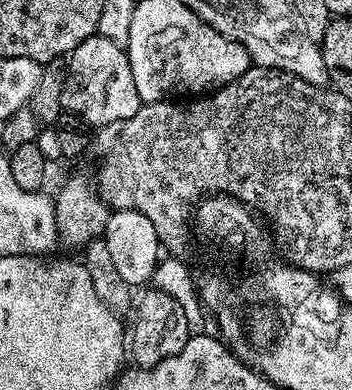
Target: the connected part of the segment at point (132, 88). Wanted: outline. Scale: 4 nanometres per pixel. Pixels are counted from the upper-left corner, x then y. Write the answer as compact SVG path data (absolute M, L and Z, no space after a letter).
M93 35L85 38L69 54L65 64L67 77L61 90L63 112L80 116L88 126L102 126L133 118L141 106L136 83L133 82L133 71L130 69L127 49L109 38Z

